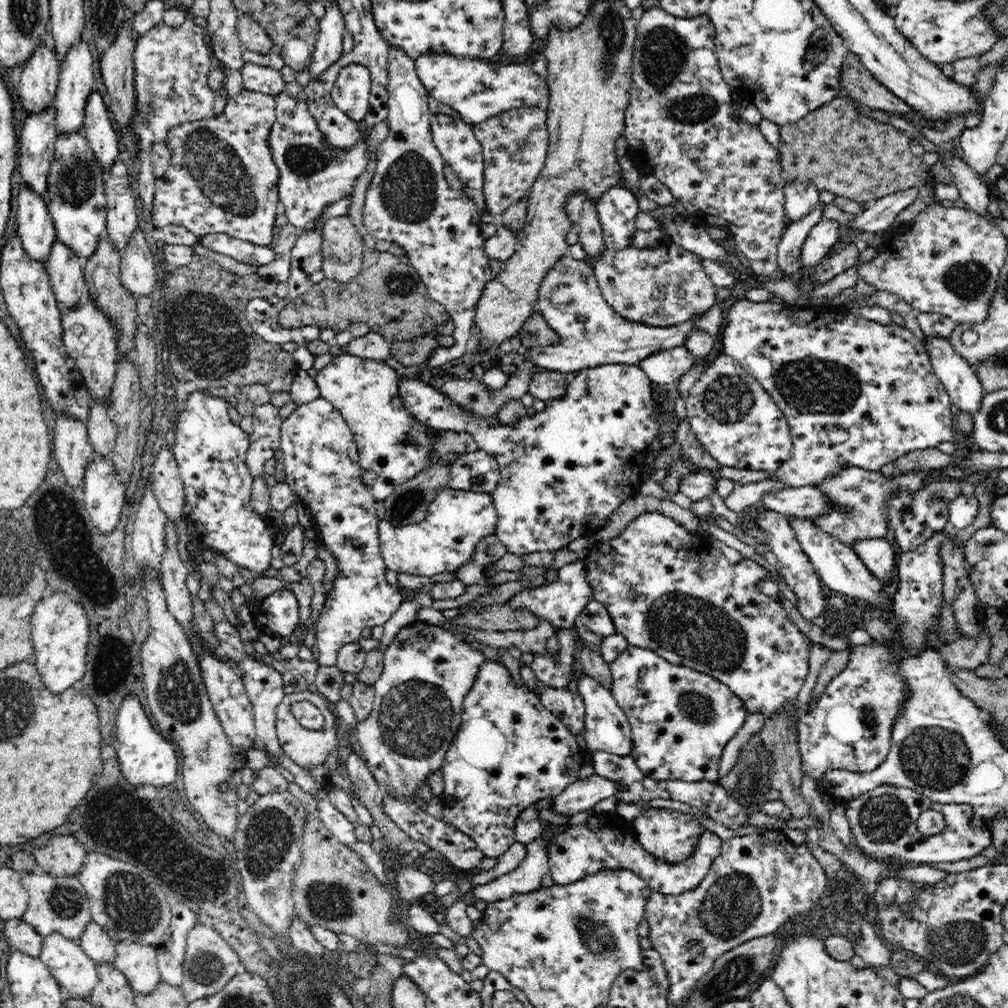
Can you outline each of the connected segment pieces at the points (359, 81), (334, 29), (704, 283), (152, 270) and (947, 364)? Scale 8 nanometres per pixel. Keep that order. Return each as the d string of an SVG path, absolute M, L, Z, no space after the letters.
M350 64L344 66L344 68L341 68L340 72L338 72L336 82L334 82L330 90L330 97L342 112L361 124L361 128L363 129L363 124L365 123L363 120L369 108L370 93L371 74L369 68L364 65Z
M324 2L325 15L319 22L319 33L311 61L309 72L312 78L320 76L324 69L334 64L344 53L342 52L342 39L346 32L344 17L340 14L340 9L332 4Z
M668 240L658 248L606 248L592 267L603 298L618 314L643 325L676 326L712 308L719 294L710 277L704 274L702 264L698 260L684 258L686 252L692 254L686 247Z
M139 227L135 228L122 252L120 280L130 295L136 298L149 296L158 284L156 262Z
M925 336L924 342L936 376L951 402L960 411L975 416L986 393L975 369L956 353L947 339Z

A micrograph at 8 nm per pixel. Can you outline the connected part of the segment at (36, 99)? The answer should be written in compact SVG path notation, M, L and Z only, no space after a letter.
M49 39L44 40L26 62L18 76L18 94L24 104L26 114L32 110L42 110L53 105L59 83L60 64L57 64Z

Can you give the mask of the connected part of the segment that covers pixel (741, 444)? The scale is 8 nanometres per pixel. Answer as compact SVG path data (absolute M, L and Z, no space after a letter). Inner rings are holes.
M714 353L710 366L700 374L685 400L690 427L697 440L722 465L744 470L778 470L793 451L792 436L784 413L770 393L740 364L725 353Z

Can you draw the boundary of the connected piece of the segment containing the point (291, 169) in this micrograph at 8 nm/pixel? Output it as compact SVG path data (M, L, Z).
M284 91L274 98L276 120L271 128L270 144L280 172L280 203L290 223L302 230L312 224L328 205L351 196L358 177L377 159L375 152L368 151L364 135L360 137L359 145L347 152L328 149L305 101L298 101Z

